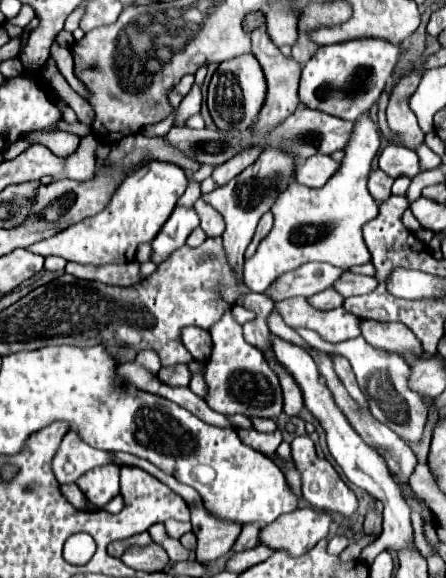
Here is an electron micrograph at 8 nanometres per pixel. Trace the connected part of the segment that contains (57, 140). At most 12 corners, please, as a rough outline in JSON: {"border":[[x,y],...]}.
{"border":[[31,130],[21,138],[47,146],[55,156],[67,158],[81,138],[67,132]]}

